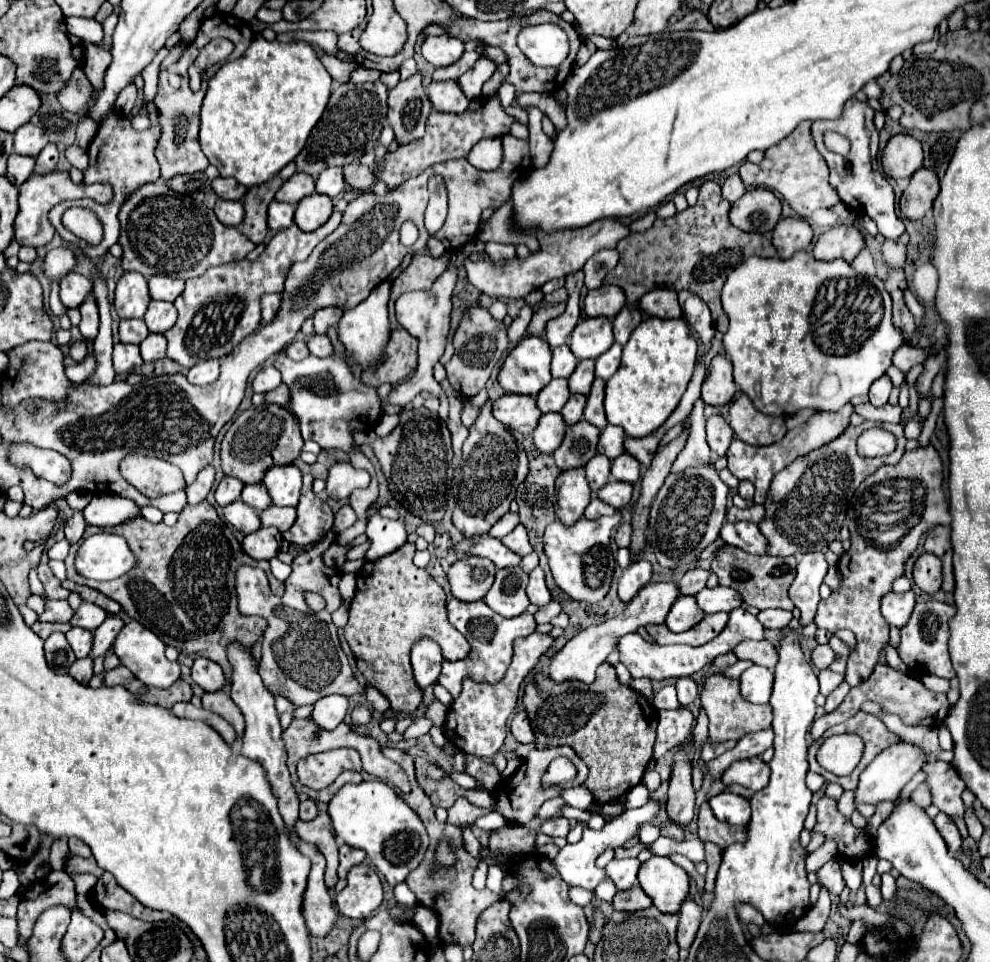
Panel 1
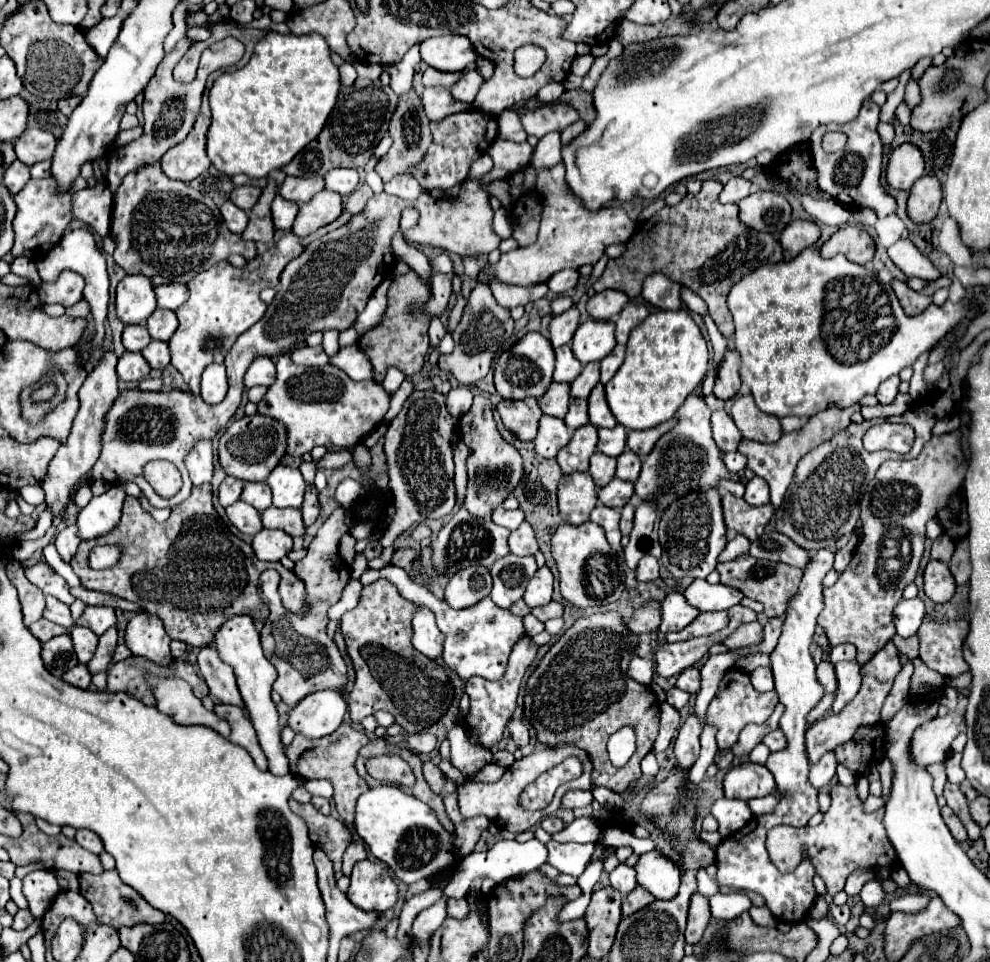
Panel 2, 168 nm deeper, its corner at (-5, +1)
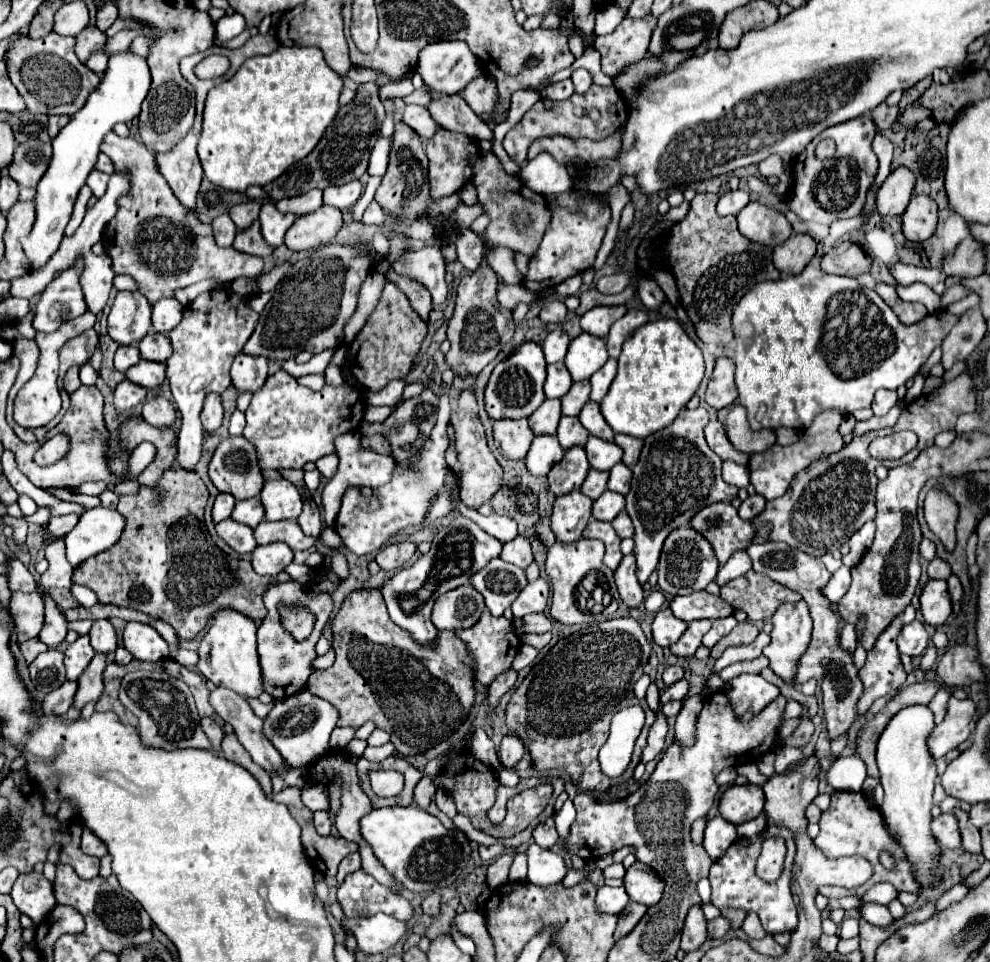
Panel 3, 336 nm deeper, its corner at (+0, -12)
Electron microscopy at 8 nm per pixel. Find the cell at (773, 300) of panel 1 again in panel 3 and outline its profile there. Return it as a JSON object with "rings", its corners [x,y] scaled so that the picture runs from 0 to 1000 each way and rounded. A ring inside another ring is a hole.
{"rings":[[[822,270],[806,287],[764,295],[764,299],[756,301],[752,312],[743,318],[739,339],[744,356],[741,377],[746,419],[756,426],[761,447],[784,447],[788,443],[810,447],[820,441],[824,430],[836,424],[846,424],[851,430],[861,430],[867,424],[879,424],[885,405],[905,405],[925,391],[941,364],[952,358],[966,333],[968,328],[952,322],[952,326],[937,326],[927,337],[913,339],[883,301],[871,299],[865,289],[834,285],[828,281],[826,270]]]}

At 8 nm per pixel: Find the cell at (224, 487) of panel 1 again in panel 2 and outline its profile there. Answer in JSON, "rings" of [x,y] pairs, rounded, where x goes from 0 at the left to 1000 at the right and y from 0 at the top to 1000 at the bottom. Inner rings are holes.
{"rings":[[[227,496],[227,500],[221,506],[221,523],[225,527],[231,527],[233,523],[237,523],[241,519],[243,512],[245,512],[245,500],[235,498],[235,496]]]}

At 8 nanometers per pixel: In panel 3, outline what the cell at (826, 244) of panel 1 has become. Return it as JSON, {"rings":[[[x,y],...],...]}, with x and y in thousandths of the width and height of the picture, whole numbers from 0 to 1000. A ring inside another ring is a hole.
{"rings":[[[851,252],[830,268],[832,283],[859,287],[859,289],[867,289],[869,285],[877,283],[879,277],[881,277],[881,268],[871,260],[871,256],[863,252]]]}

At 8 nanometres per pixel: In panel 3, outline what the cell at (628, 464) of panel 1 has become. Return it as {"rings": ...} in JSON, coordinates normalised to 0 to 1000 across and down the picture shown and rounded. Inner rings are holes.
{"rings":[[[624,480],[618,489],[616,489],[616,499],[614,499],[614,507],[618,511],[624,511],[624,514],[632,514],[636,509],[636,499],[638,499],[638,489]]]}

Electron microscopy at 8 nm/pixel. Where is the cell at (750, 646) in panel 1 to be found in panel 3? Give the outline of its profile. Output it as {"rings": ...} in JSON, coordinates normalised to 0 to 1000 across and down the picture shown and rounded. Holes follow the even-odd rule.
{"rings":[[[747,647],[735,661],[731,661],[731,663],[719,674],[719,682],[721,682],[721,684],[727,684],[729,678],[731,678],[731,674],[762,667],[764,661],[766,661],[766,653],[764,653],[760,647]]]}

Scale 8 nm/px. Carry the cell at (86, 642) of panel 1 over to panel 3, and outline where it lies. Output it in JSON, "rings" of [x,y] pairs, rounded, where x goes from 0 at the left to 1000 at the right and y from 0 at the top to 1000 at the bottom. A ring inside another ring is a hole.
{"rings":[[[79,661],[77,667],[73,667],[67,678],[65,678],[65,690],[67,690],[67,705],[69,707],[79,707],[81,701],[87,696],[91,686],[95,684],[95,674],[91,672],[91,663]]]}

